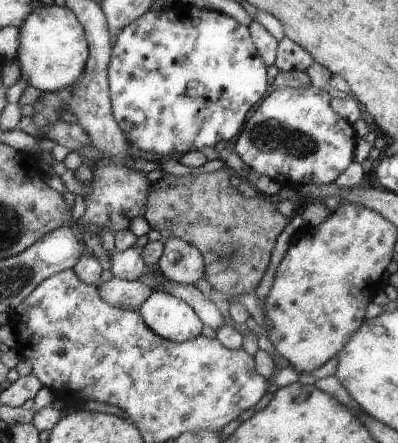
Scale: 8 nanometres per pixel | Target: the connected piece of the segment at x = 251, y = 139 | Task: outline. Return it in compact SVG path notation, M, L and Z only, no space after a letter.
M283 88L273 90L266 96L260 106L257 106L250 120L242 129L241 136L230 145L250 169L262 176L268 176L282 187L304 186L304 184L325 185L334 180L350 166L354 160L356 148L356 130L348 120L338 116L330 107L333 97L328 91L314 88Z

